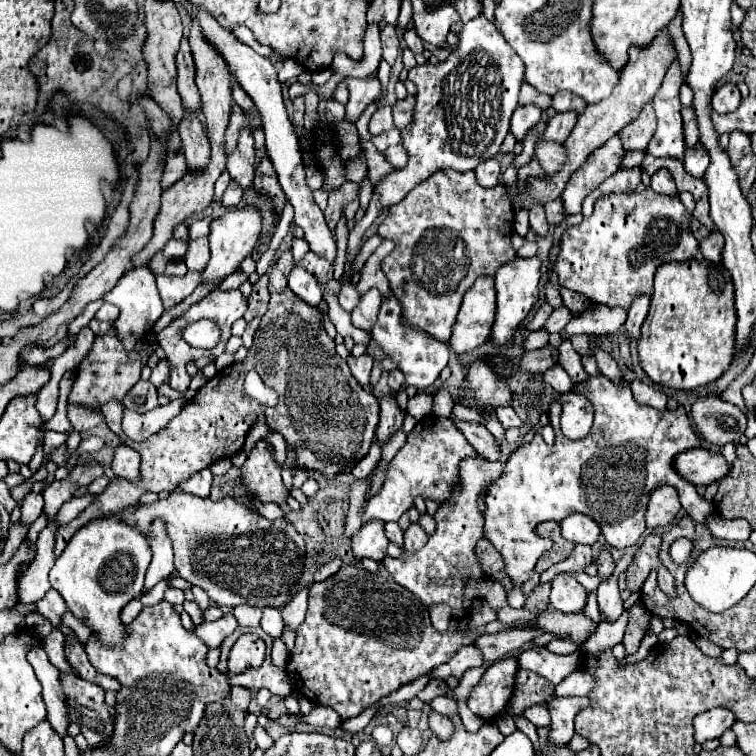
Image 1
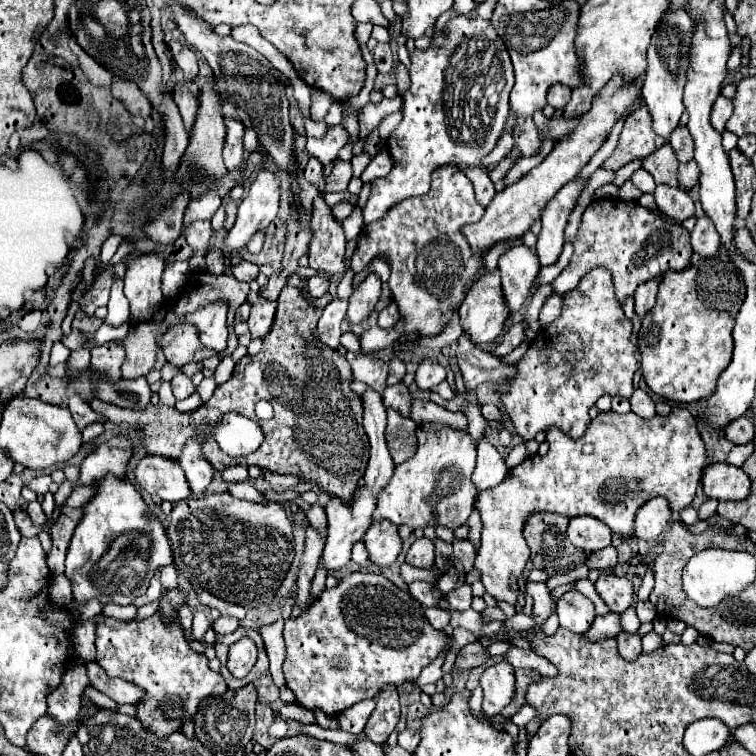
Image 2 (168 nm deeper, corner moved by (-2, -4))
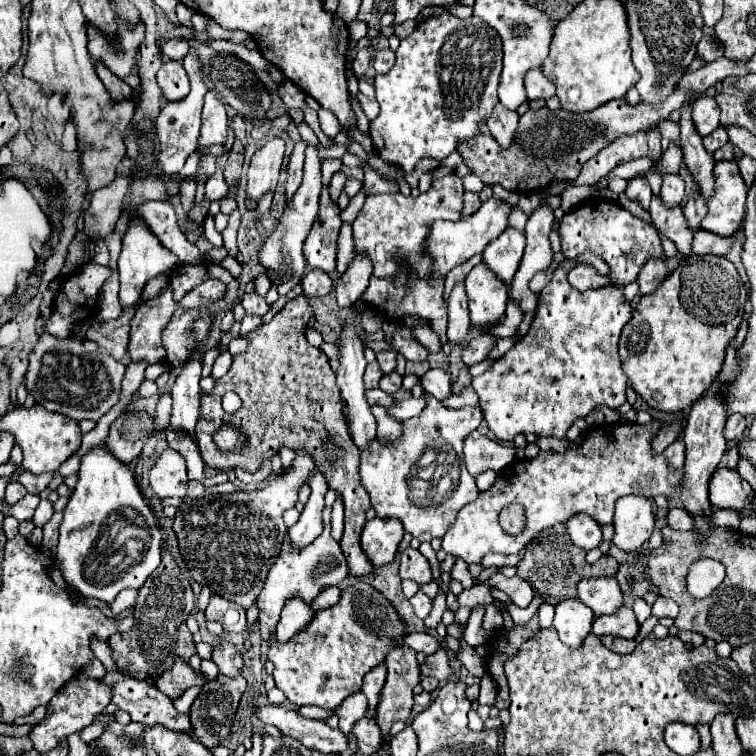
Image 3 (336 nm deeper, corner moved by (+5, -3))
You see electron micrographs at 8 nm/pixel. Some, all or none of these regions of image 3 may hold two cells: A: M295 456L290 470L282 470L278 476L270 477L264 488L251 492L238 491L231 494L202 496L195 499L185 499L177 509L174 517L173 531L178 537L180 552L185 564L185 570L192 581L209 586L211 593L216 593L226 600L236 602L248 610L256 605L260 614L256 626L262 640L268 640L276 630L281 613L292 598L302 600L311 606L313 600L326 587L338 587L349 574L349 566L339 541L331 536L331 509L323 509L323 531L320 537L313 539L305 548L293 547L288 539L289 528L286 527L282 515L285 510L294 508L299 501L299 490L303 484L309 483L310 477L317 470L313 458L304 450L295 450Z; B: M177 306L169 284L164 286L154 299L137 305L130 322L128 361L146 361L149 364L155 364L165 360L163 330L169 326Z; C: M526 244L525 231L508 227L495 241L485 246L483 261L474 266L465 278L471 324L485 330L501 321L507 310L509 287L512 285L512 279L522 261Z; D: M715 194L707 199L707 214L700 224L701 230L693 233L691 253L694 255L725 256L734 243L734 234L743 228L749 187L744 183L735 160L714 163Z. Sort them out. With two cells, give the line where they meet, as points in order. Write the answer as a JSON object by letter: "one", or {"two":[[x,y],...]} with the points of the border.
{"A":{"two":[[287,537],[282,542],[275,561],[265,575],[263,586],[255,598],[255,603]]},"B":"one","C":{"two":[[483,260],[495,274],[508,287]]},"D":{"two":[[701,229],[703,228],[713,233],[733,238]]}}

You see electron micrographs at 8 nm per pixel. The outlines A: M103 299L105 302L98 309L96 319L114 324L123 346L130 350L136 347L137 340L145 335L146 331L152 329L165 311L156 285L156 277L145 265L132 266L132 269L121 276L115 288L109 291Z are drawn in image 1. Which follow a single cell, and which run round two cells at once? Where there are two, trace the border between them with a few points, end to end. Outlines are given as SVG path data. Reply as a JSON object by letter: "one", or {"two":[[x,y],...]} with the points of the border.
{"A":{"two":[[105,302],[112,302],[119,311],[114,323]]}}

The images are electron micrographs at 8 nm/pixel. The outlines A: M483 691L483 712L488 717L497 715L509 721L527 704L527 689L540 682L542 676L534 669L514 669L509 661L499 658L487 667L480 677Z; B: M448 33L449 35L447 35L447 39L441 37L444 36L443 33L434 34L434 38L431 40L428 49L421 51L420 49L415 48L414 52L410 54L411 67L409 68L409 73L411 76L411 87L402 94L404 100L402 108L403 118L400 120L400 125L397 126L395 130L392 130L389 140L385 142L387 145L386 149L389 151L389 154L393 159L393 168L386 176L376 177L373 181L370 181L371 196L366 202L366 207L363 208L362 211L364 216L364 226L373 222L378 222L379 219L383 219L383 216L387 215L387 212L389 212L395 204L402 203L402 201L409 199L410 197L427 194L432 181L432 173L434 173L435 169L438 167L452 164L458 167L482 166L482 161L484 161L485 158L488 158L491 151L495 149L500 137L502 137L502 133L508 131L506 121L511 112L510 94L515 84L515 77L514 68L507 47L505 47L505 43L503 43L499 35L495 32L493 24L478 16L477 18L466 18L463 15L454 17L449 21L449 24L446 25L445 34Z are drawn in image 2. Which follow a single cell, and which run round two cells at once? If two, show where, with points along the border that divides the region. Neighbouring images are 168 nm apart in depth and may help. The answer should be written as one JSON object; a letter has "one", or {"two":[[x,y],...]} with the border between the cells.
{"A":{"two":[[514,669],[514,695],[500,711],[500,715]]},"B":"one"}

